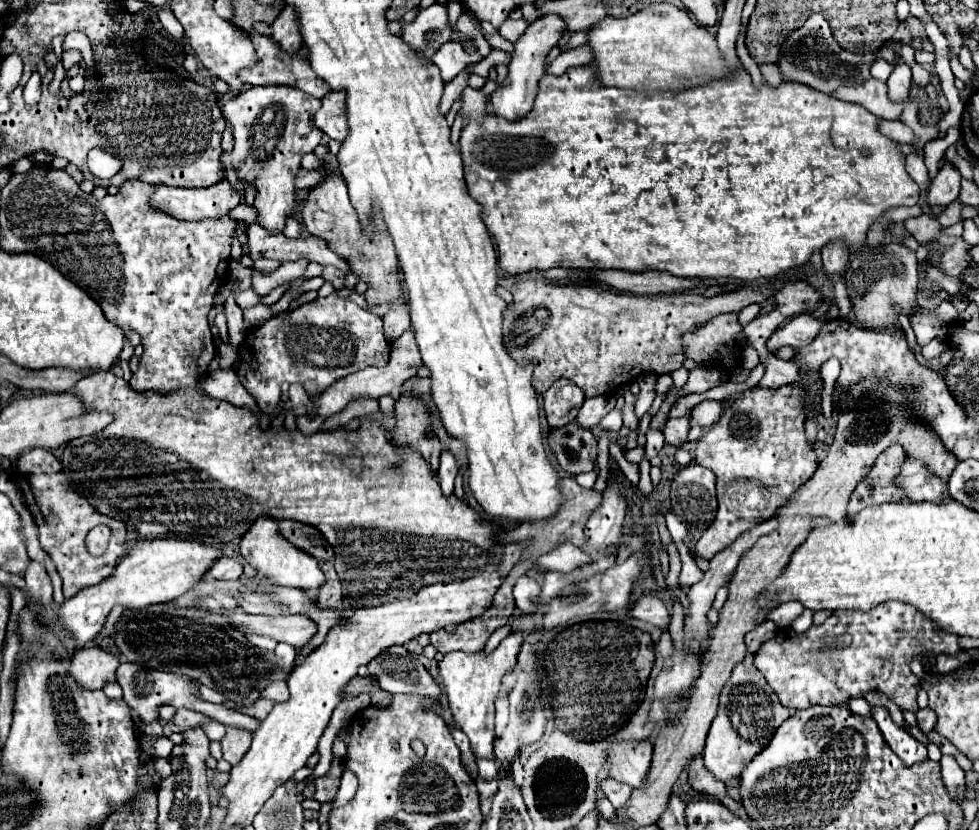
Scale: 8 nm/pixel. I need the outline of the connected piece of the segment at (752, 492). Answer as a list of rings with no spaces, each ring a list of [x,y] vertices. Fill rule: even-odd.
[[[783,385],[777,389],[755,387],[743,393],[733,393],[723,399],[721,419],[715,421],[697,441],[695,461],[707,469],[711,469],[717,477],[717,501],[719,509],[715,521],[703,531],[701,539],[695,543],[695,555],[711,561],[719,551],[729,547],[743,531],[759,525],[777,513],[791,495],[815,473],[817,455],[813,445],[805,435],[805,399],[807,391],[799,385]]]

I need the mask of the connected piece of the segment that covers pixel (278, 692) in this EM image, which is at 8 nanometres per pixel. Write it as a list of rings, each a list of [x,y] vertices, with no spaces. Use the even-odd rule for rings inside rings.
[[[277,681],[277,683],[271,683],[265,693],[261,695],[263,699],[271,699],[271,701],[287,701],[289,699],[289,689],[287,689],[287,683],[285,681]]]

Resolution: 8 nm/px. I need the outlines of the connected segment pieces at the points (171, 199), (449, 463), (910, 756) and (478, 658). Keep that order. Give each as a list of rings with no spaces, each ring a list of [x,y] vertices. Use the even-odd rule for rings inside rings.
[[[221,179],[217,185],[205,189],[179,189],[159,185],[153,191],[151,203],[177,219],[187,221],[201,221],[207,217],[219,219],[241,203],[241,191],[231,187],[227,179]]]
[[[443,447],[441,451],[441,467],[439,467],[439,479],[441,479],[441,489],[445,495],[453,493],[453,481],[457,475],[457,461],[449,453],[449,449]]]
[[[871,707],[871,715],[877,721],[887,745],[899,755],[905,765],[913,765],[917,761],[927,759],[927,747],[919,743],[909,731],[893,723],[887,707]]]
[[[511,633],[505,637],[499,647],[491,653],[461,653],[451,651],[439,661],[439,673],[443,679],[443,689],[449,699],[449,709],[455,721],[461,725],[461,731],[469,737],[475,757],[493,759],[493,739],[495,739],[495,699],[499,695],[501,679],[517,663],[517,653],[523,643],[523,633]]]

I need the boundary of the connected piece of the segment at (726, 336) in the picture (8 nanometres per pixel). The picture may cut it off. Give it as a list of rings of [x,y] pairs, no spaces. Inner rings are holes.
[[[739,313],[729,315],[717,315],[701,325],[697,325],[695,331],[687,331],[683,335],[683,349],[689,359],[697,363],[697,367],[709,367],[709,369],[721,369],[725,373],[733,373],[741,367],[743,361],[743,349],[737,341],[737,333],[741,333]]]

